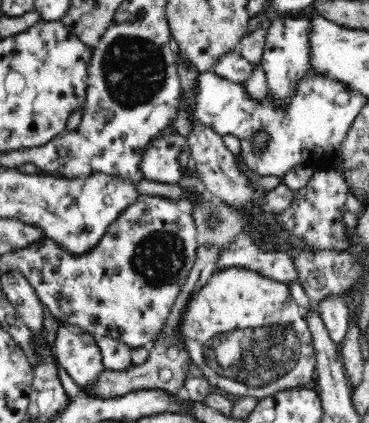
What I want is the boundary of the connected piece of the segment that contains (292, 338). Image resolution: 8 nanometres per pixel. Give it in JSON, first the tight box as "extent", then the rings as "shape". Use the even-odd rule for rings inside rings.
{"extent":[182,267,315,398],"shape":[[[244,267],[222,268],[210,278],[196,298],[188,304],[182,341],[190,360],[202,369],[202,374],[216,391],[236,397],[267,398],[290,388],[307,387],[314,382],[315,350],[310,323],[302,308],[292,297],[290,287],[283,282]]]}

